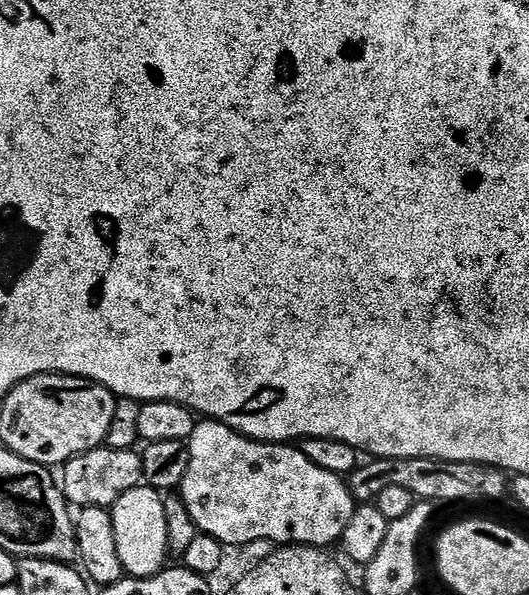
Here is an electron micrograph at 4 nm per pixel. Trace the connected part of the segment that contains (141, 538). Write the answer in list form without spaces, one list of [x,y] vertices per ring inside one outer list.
[[[147,484],[130,488],[110,508],[114,520],[114,540],[118,543],[118,560],[122,560],[125,575],[130,578],[149,578],[165,569],[169,561],[166,540],[166,512],[161,491]]]

